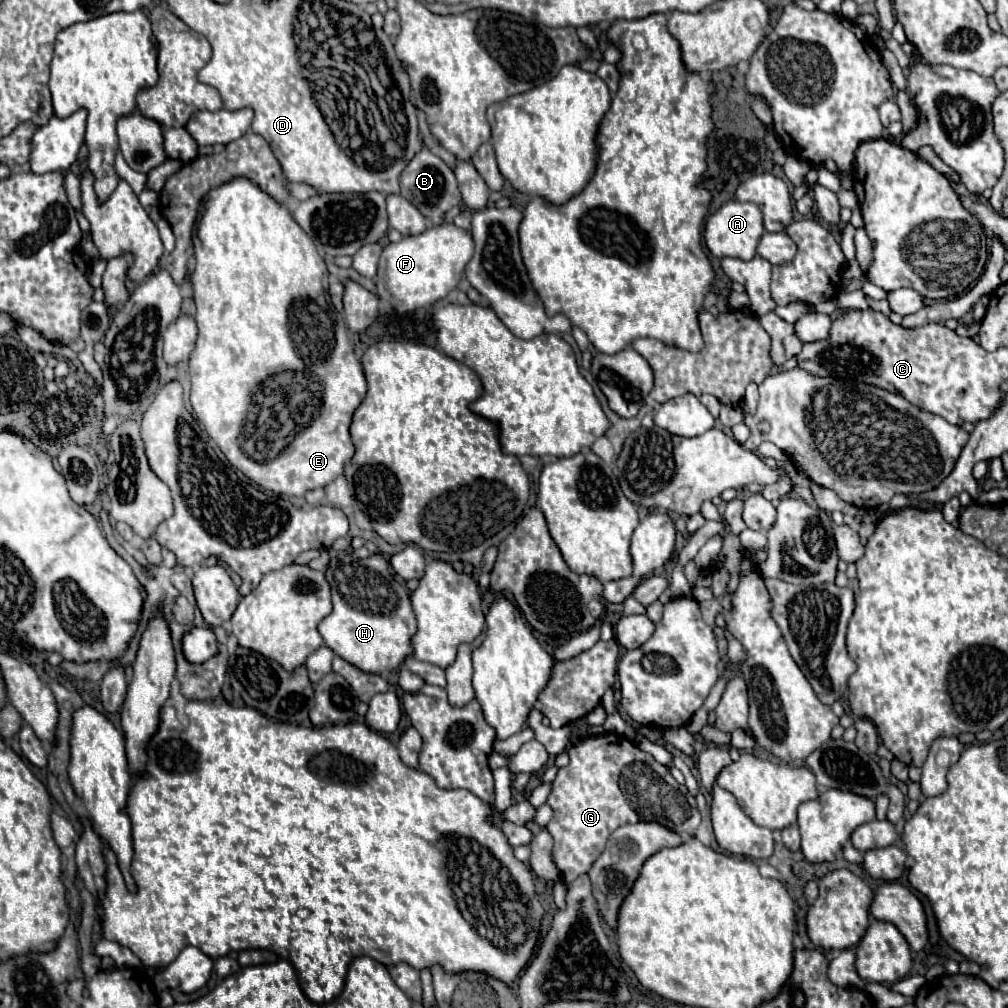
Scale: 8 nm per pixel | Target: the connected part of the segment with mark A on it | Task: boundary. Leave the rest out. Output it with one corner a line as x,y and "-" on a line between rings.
736,199
726,201
718,211
714,211
704,225
704,243
714,257
738,257
752,259
756,255
756,243
764,233
762,211
756,203
740,203

